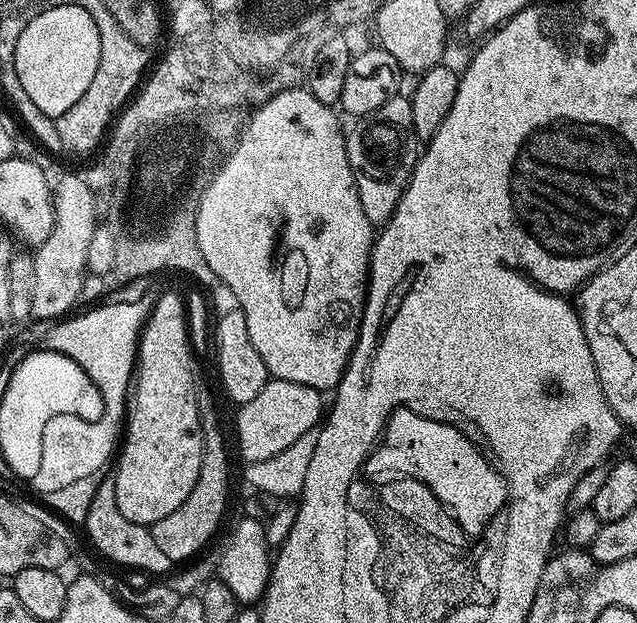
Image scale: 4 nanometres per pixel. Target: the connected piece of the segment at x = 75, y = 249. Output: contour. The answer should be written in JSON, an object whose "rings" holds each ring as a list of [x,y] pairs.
{"rings":[[[69,173],[66,177],[61,177],[52,186],[53,207],[56,209],[55,223],[51,235],[42,245],[35,249],[35,295],[31,295],[33,304],[33,317],[53,317],[61,319],[70,312],[69,309],[81,297],[81,288],[87,276],[87,266],[89,264],[89,248],[91,247],[91,235],[98,227],[99,220],[96,215],[95,199],[90,187],[87,187],[84,176]]]}

